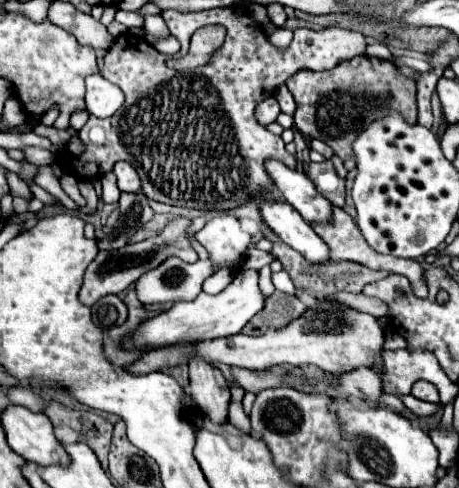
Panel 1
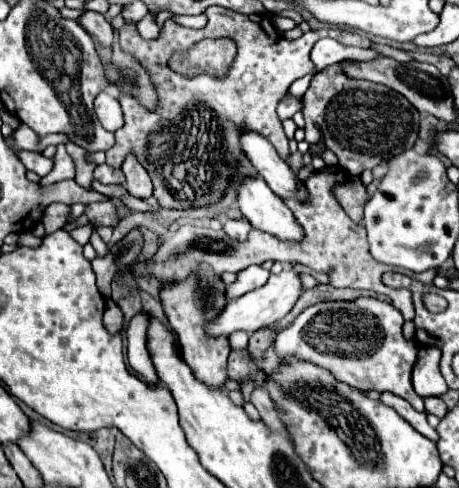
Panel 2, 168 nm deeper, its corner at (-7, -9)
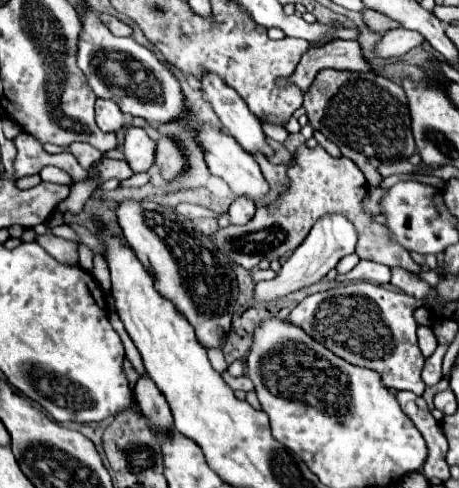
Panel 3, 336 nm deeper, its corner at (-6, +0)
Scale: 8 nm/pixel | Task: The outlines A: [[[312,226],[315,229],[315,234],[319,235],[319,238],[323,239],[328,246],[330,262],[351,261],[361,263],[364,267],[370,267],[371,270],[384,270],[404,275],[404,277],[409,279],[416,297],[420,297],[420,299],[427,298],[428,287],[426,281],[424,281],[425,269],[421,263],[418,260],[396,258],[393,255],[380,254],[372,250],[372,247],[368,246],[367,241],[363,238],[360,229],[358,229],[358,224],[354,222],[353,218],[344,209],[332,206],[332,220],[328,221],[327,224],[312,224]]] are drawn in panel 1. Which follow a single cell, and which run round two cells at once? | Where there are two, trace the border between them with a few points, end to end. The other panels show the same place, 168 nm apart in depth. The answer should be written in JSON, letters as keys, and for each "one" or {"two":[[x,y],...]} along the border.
{"A":"one"}

